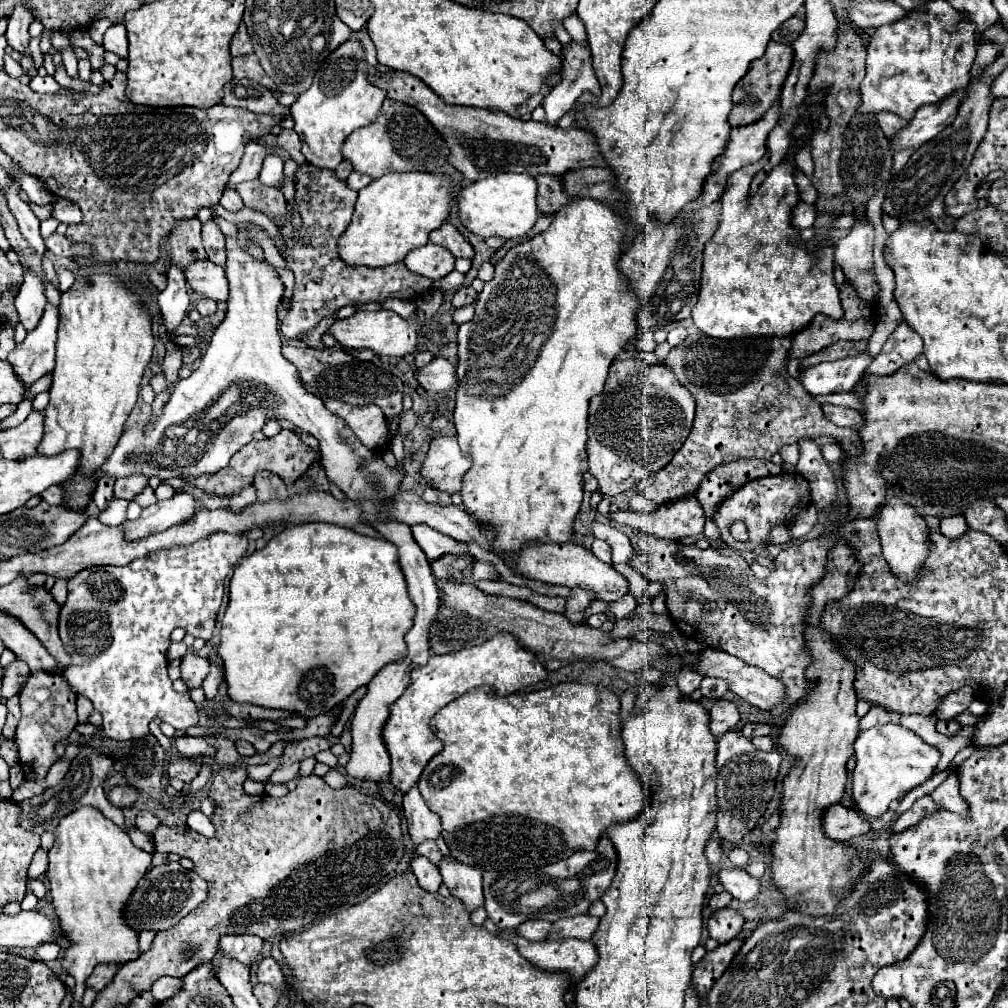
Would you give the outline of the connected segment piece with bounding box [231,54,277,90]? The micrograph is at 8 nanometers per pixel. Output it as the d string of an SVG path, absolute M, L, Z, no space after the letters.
M255 54L237 56L237 58L233 58L231 66L233 66L233 78L237 78L237 80L249 78L249 80L253 80L253 82L263 84L263 86L269 88L269 90L277 90L277 88L275 88L275 82L263 72L263 68L261 68L261 64L259 64L259 60L257 60Z

